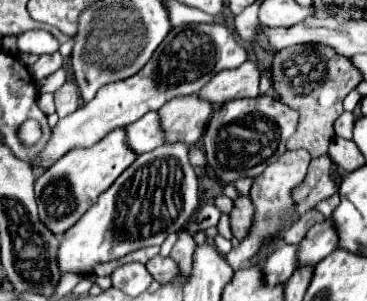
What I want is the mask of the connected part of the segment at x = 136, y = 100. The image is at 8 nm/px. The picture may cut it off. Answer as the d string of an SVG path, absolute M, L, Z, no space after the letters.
M184 24L172 28L164 38L164 44L160 44L152 60L136 76L132 76L130 80L106 84L104 88L100 88L92 102L80 106L74 114L62 118L58 126L52 128L52 138L40 152L42 168L46 170L72 148L86 148L96 144L108 132L140 120L144 112L158 110L176 96L200 92L200 88L208 84L220 70L236 68L246 60L246 50L238 42L236 34L224 24Z

